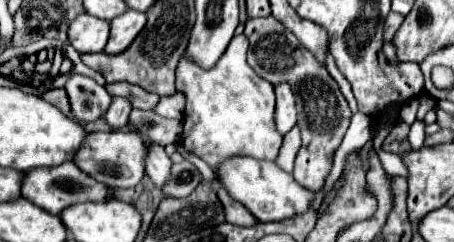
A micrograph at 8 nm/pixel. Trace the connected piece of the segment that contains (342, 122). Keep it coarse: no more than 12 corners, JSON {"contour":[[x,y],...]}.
{"contour":[[275,22],[245,24],[249,66],[297,96],[293,178],[325,180],[351,120],[337,82]]}

